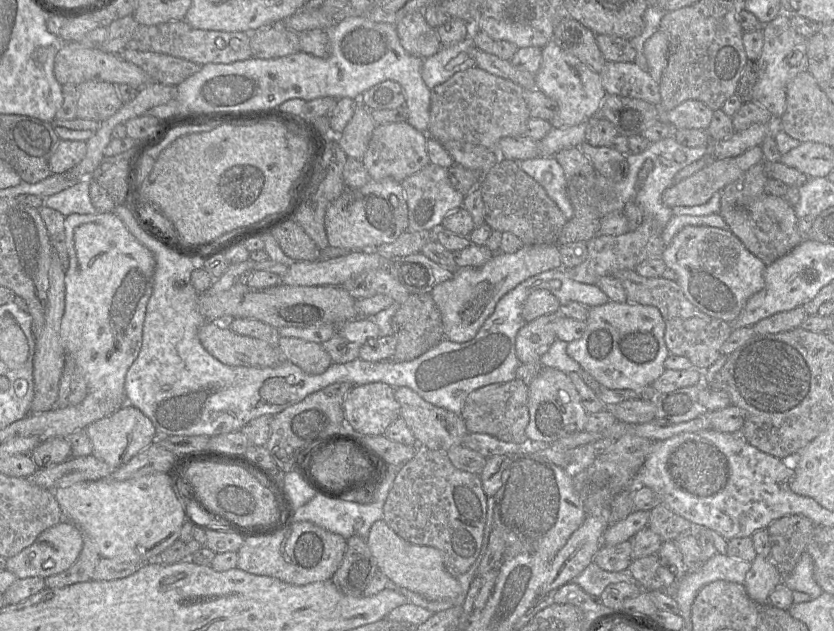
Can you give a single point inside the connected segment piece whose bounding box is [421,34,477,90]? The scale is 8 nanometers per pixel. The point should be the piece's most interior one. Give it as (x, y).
(438, 68)

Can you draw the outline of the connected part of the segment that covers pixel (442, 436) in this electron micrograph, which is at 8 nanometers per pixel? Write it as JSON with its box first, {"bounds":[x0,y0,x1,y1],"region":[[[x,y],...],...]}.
{"bounds":[394,387,468,452],"region":[[[408,387],[394,388],[394,396],[400,405],[400,417],[404,419],[413,433],[419,447],[446,452],[452,447],[462,445],[468,431],[461,414],[437,407],[425,401]]]}

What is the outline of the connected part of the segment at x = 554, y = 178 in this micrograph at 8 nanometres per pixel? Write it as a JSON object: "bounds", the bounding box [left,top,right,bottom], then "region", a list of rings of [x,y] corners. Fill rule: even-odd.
{"bounds":[518,157,574,221],"region":[[[536,157],[518,161],[522,171],[538,182],[557,204],[567,221],[574,216],[573,206],[567,196],[566,179],[562,166],[553,157]]]}

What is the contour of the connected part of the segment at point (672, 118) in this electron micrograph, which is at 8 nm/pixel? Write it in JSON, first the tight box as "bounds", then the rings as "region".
{"bounds":[665,100,713,131],"region":[[[686,100],[665,115],[673,131],[681,129],[706,131],[712,120],[713,111],[698,100]]]}

